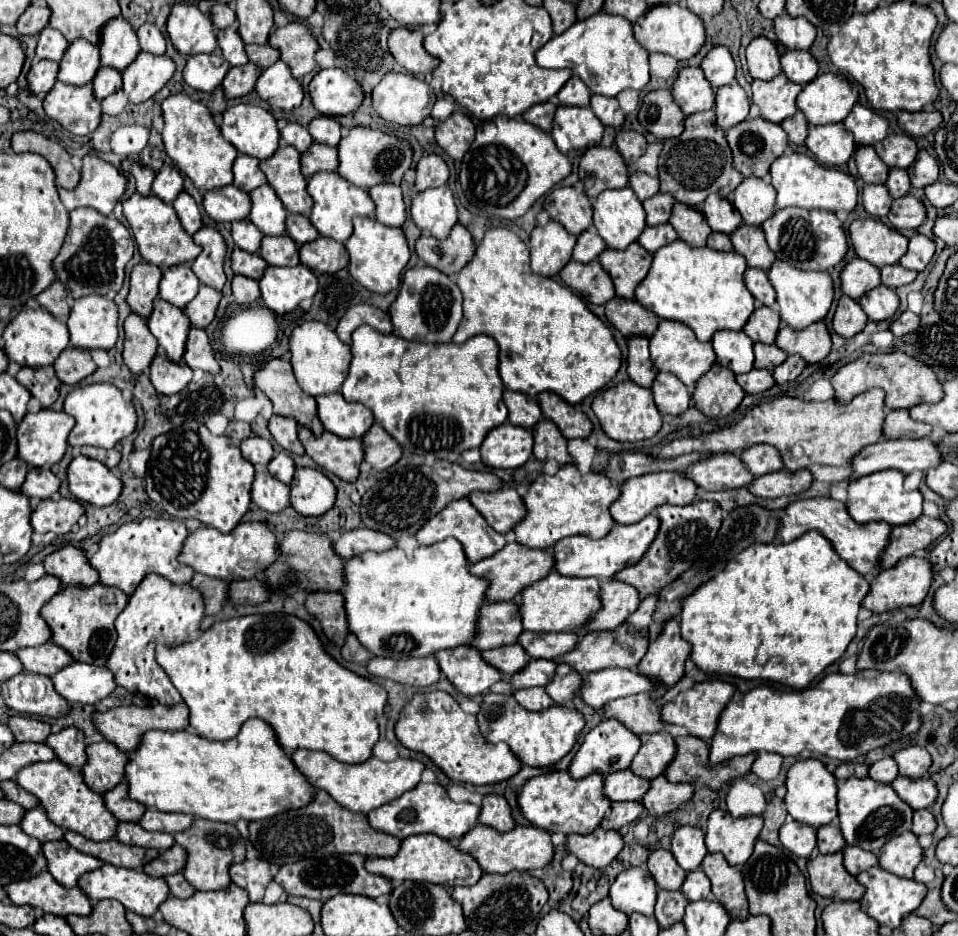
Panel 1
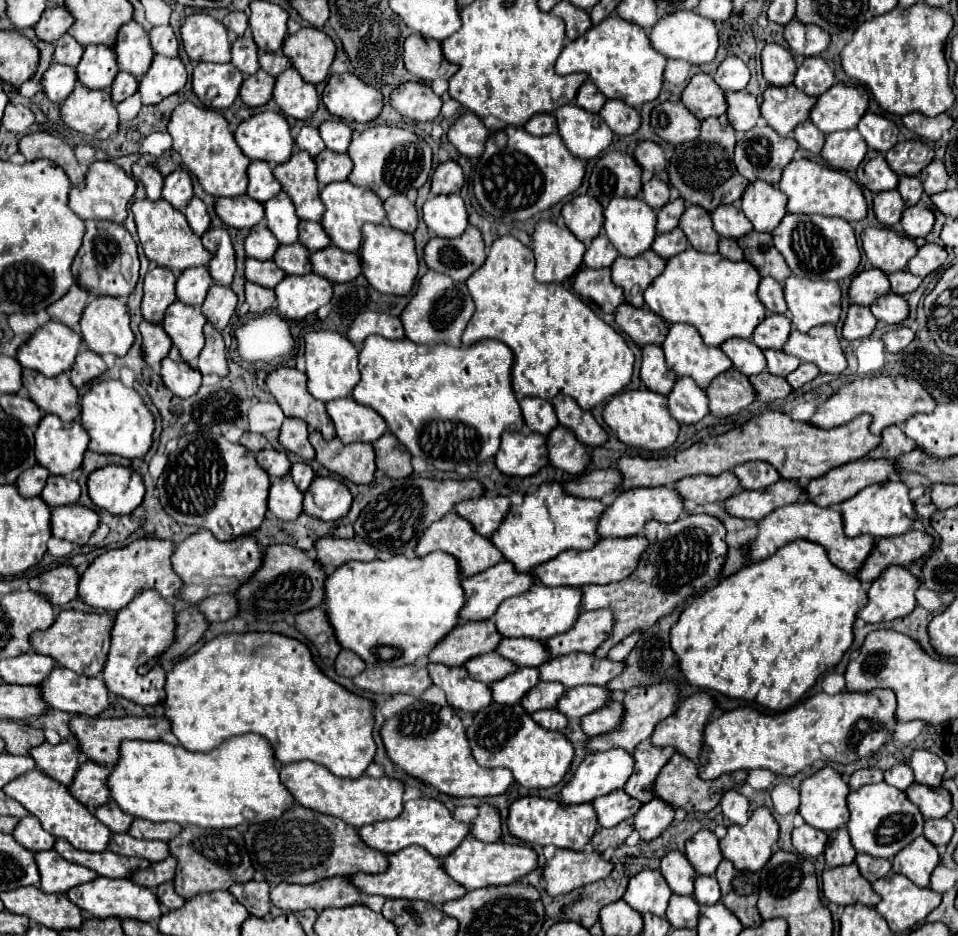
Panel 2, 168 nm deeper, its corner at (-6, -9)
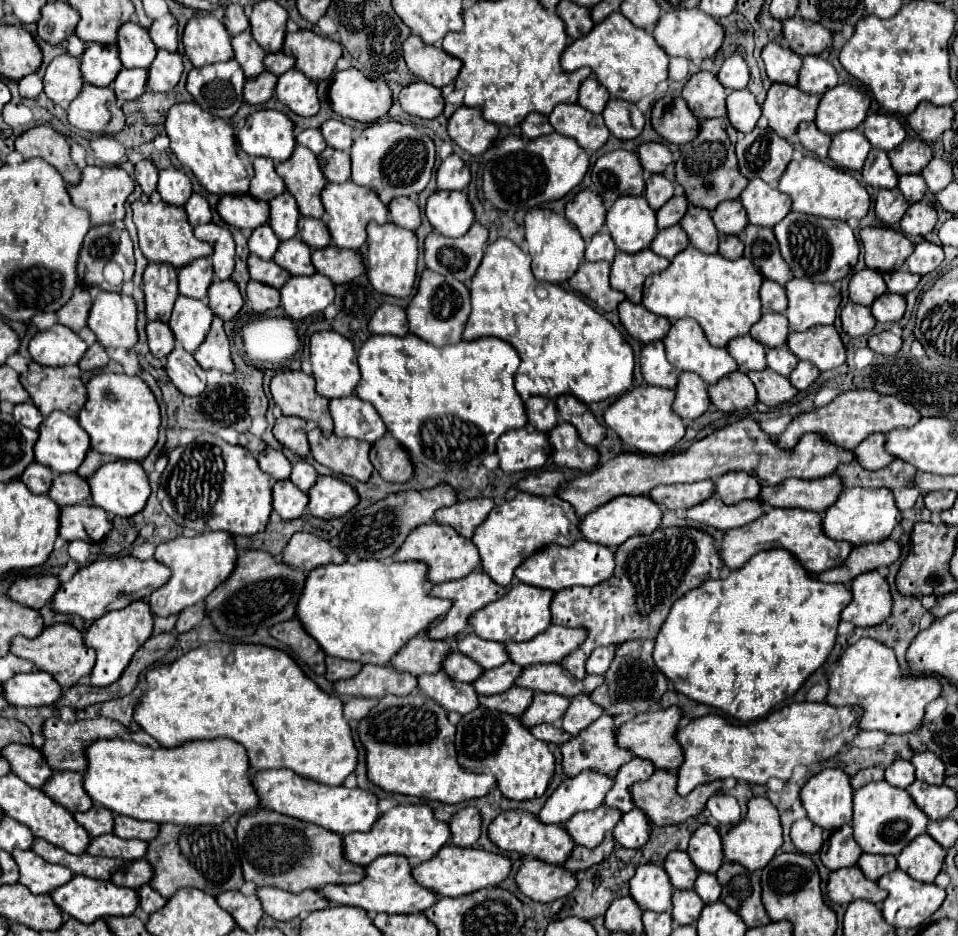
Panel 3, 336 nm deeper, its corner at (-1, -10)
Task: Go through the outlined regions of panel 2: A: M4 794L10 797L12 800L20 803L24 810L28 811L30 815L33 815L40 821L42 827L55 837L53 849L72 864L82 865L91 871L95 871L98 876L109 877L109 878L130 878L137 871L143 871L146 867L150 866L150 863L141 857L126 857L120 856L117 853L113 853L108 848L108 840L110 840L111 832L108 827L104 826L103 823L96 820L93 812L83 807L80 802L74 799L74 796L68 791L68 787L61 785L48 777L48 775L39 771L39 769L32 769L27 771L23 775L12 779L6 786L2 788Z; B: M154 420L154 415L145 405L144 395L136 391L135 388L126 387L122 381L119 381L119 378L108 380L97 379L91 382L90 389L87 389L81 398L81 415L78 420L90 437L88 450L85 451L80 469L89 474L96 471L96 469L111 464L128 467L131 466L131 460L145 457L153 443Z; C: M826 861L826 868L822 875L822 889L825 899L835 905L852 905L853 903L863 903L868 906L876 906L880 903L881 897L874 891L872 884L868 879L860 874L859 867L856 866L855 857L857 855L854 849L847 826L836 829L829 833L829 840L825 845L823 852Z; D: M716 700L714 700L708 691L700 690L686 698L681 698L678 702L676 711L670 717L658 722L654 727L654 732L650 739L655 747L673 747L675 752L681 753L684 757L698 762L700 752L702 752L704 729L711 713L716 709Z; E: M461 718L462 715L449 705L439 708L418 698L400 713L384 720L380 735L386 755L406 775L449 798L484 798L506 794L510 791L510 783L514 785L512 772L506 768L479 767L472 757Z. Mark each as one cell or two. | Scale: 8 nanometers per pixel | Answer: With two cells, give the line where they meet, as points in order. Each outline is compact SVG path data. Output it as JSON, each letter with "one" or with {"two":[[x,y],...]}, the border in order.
{"A":{"two":[[55,838],[65,838],[80,850],[98,852],[107,848]]},"B":{"two":[[88,450],[118,454],[130,460]]},"C":{"two":[[854,862],[840,865],[826,867]]},"D":"one","E":"one"}

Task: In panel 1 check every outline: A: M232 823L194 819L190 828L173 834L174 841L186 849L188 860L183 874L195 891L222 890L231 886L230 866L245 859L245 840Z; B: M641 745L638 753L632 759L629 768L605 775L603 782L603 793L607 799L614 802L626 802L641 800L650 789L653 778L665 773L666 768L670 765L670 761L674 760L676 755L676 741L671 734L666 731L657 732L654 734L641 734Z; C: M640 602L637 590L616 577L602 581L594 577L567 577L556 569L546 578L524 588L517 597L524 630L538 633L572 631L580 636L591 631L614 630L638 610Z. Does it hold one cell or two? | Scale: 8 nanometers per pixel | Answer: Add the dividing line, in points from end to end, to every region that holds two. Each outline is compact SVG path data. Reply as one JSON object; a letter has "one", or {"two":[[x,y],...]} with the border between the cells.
{"A":"one","B":{"two":[[629,767],[633,773],[651,780]]},"C":{"two":[[599,581],[598,598],[601,602],[601,608],[577,632]]}}

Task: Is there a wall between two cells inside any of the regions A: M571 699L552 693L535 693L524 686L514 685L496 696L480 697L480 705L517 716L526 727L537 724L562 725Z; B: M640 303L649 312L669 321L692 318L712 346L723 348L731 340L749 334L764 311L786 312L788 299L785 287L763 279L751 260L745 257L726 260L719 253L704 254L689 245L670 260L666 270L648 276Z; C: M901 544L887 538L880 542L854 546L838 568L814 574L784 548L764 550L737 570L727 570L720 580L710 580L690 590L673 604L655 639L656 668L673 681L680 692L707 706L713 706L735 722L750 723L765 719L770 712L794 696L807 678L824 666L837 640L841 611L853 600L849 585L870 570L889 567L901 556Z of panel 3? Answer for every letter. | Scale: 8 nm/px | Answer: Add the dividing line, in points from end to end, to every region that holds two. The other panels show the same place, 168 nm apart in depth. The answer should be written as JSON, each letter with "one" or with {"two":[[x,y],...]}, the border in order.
{"A":{"two":[[535,693],[530,705],[521,714],[521,717]]},"B":{"two":[[763,279],[759,289],[759,299],[763,311]]},"C":{"two":[[813,577],[828,582],[840,582],[848,586]]}}

